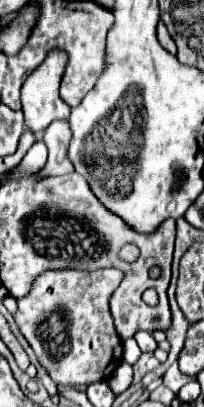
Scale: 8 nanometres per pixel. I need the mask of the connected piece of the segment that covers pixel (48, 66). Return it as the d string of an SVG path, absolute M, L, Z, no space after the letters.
M51 49L45 57L45 61L25 79L21 87L21 105L23 105L23 115L25 115L25 125L35 131L43 133L47 125L55 119L67 119L69 117L69 105L61 99L59 95L59 83L67 67L67 53L63 49Z

